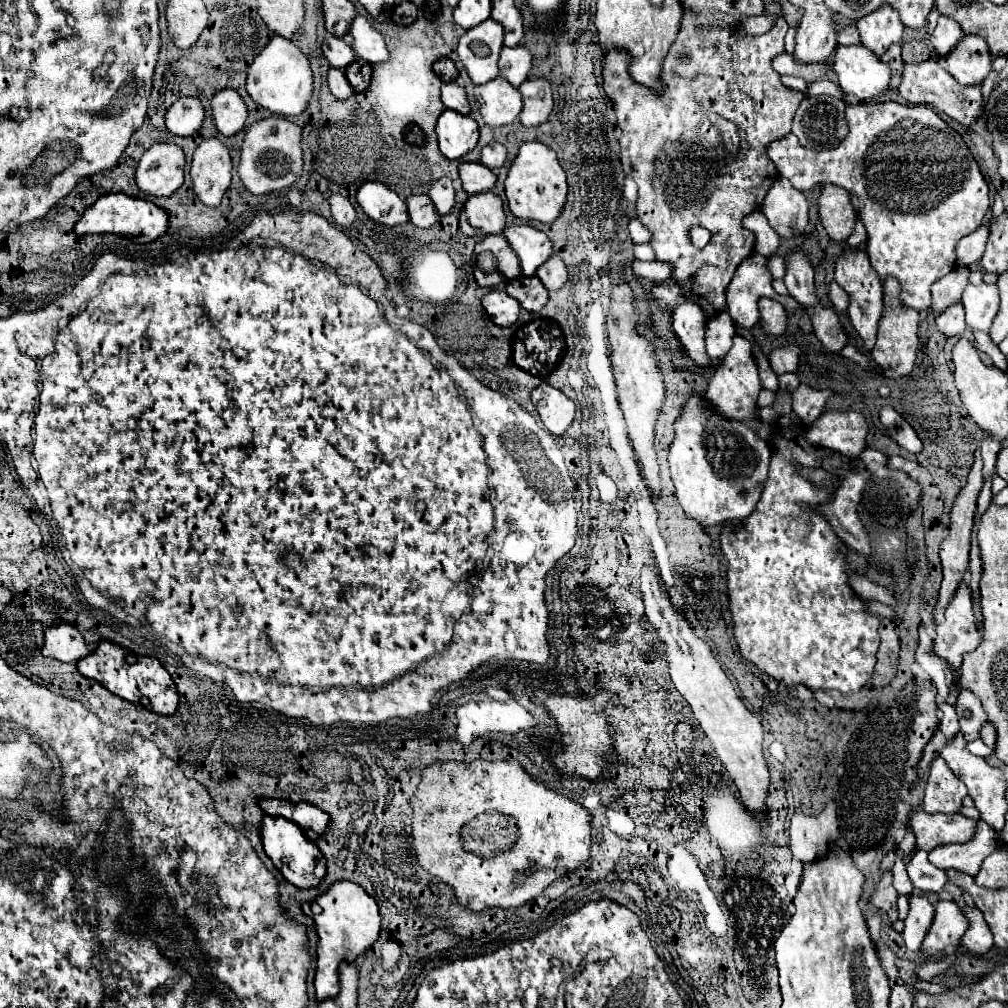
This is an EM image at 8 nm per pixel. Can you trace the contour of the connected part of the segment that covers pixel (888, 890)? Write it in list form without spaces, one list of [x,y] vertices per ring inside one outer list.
[[[884,870],[878,886],[876,886],[876,892],[872,896],[872,904],[876,908],[880,908],[882,912],[886,912],[890,916],[892,922],[898,920],[898,908],[896,908],[896,898],[898,898],[898,892],[896,888],[892,886],[892,870]]]

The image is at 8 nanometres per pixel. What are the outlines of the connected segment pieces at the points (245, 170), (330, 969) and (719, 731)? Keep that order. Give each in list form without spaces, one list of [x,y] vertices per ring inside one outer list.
[[[284,116],[254,122],[244,136],[238,174],[252,194],[270,194],[292,186],[302,176],[302,128]]]
[[[336,882],[330,890],[316,898],[322,906],[320,916],[312,916],[318,932],[318,962],[316,962],[316,998],[332,998],[338,994],[338,968],[342,962],[354,964],[380,936],[380,912],[376,900],[354,882]]]
[[[654,572],[642,574],[642,594],[646,612],[652,612],[650,624],[656,628],[660,640],[664,642],[664,658],[670,668],[672,682],[676,690],[686,698],[692,706],[696,720],[700,722],[706,736],[712,740],[716,754],[722,758],[726,770],[730,772],[734,784],[738,786],[742,802],[750,812],[760,812],[766,808],[766,792],[770,786],[768,766],[762,756],[762,724],[760,720],[748,712],[740,696],[736,694],[732,682],[724,674],[722,666],[714,658],[710,646],[698,638],[690,620],[678,610],[670,596],[662,592],[662,582]]]

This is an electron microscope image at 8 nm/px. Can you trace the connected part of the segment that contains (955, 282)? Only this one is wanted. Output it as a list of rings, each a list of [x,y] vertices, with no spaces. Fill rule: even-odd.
[[[956,266],[954,272],[946,274],[944,278],[940,278],[934,286],[932,286],[932,310],[934,312],[942,312],[946,310],[952,302],[958,302],[962,296],[962,290],[968,284],[968,276],[970,276],[970,268],[968,266]]]

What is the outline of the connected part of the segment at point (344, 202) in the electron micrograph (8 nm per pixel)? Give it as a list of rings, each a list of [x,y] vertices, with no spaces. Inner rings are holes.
[[[334,194],[334,196],[330,196],[328,202],[330,202],[330,208],[332,208],[332,218],[334,218],[334,222],[338,226],[354,224],[356,208],[354,208],[354,204],[348,198],[344,198],[340,194]]]

